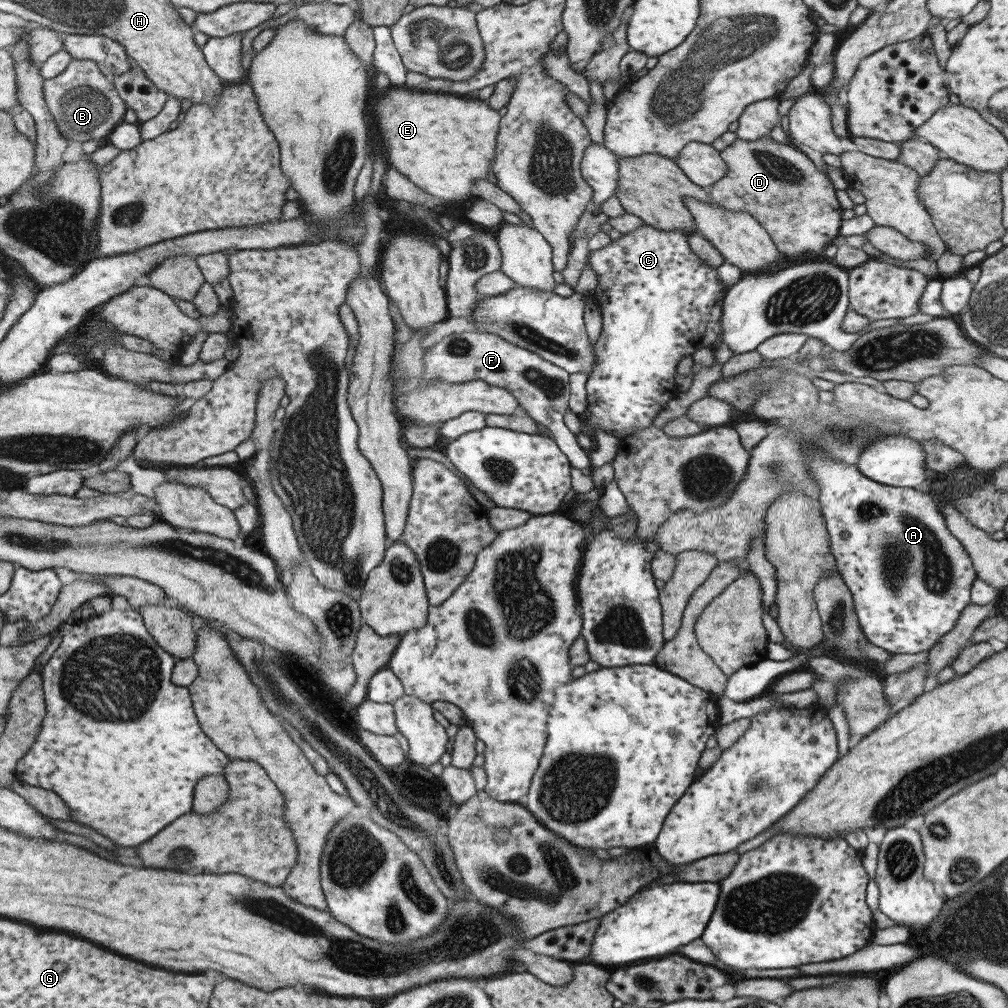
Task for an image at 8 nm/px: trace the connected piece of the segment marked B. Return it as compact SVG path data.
M72 58L57 76L43 80L41 96L56 123L57 131L67 132L71 139L81 143L90 137L96 141L103 140L123 120L127 109L123 99L114 90L110 77L101 74L99 67L90 60Z

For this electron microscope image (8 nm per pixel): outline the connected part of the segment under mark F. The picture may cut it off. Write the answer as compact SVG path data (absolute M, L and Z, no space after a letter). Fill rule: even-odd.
M455 332L426 349L420 387L433 381L462 383L468 380L483 381L512 394L521 413L548 430L553 443L567 458L570 467L579 470L590 467L590 460L578 446L576 436L563 423L563 414L567 412L570 395L568 372L543 360L534 352L487 333Z

